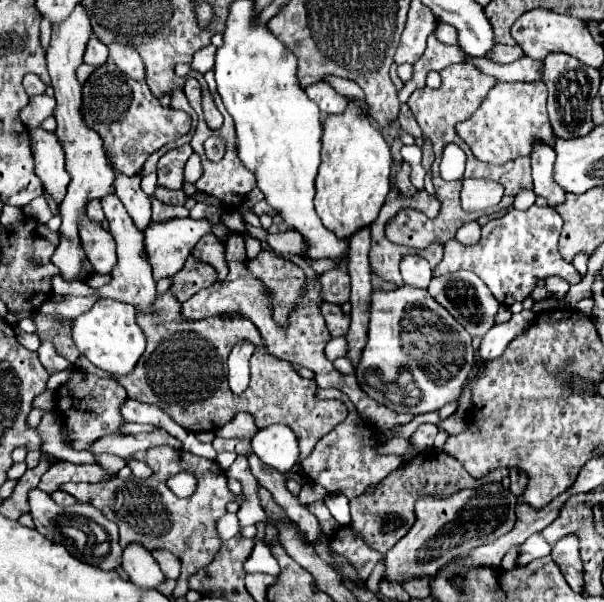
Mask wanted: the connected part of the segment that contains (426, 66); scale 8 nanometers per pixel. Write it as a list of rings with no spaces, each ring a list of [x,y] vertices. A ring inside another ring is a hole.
[[[430,34],[426,52],[424,52],[422,58],[414,64],[414,76],[412,76],[412,80],[406,82],[406,86],[398,92],[400,102],[406,102],[416,88],[422,88],[422,84],[424,84],[424,80],[426,80],[426,74],[428,74],[430,70],[440,72],[440,70],[444,70],[446,66],[456,64],[456,62],[466,62],[464,52],[462,52],[458,46],[446,46],[446,44],[438,42],[438,40],[434,38],[434,34]]]

